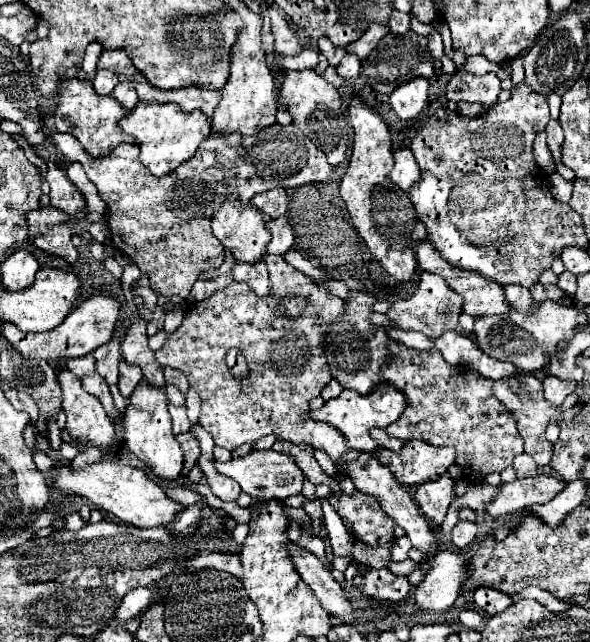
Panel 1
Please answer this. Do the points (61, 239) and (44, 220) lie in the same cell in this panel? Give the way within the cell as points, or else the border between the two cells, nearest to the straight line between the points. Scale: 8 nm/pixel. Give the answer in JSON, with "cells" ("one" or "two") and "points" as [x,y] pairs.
{"cells":"two","points":[[31,242],[32,239],[36,237],[36,235],[49,233],[55,225],[69,225]]}

